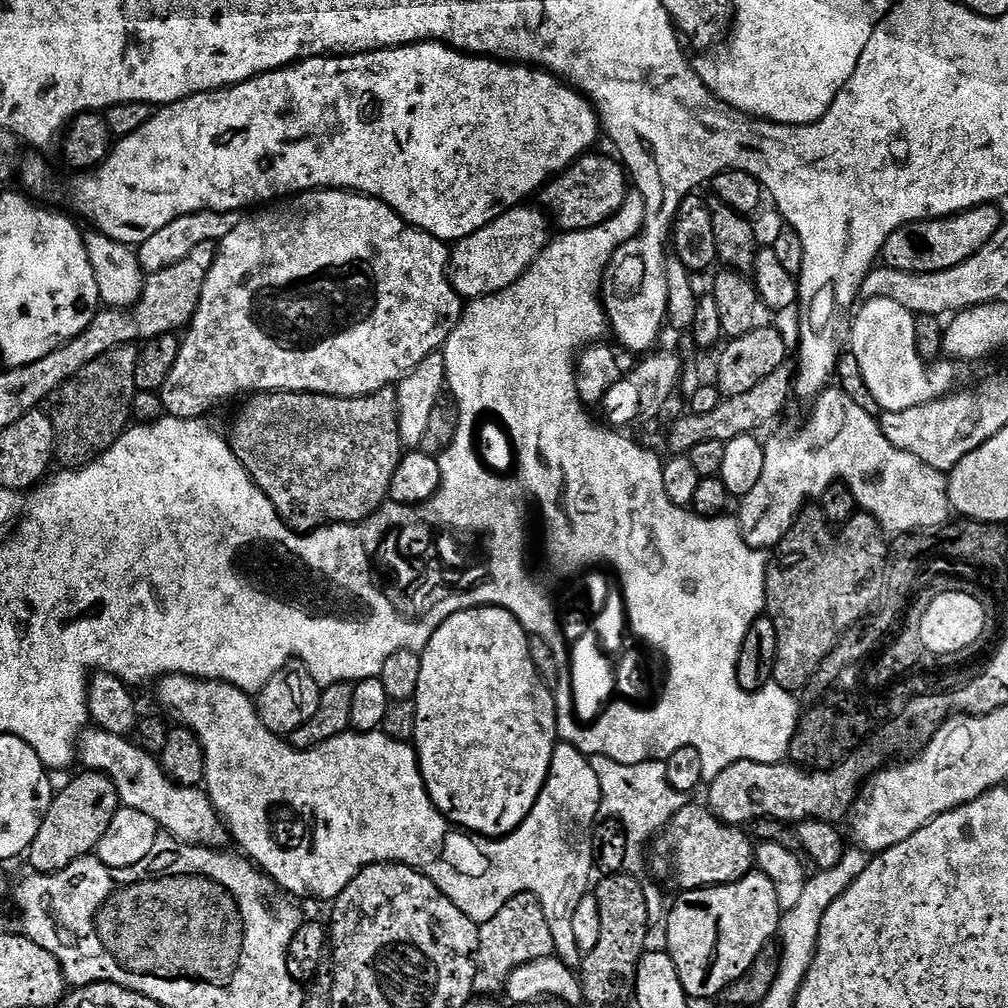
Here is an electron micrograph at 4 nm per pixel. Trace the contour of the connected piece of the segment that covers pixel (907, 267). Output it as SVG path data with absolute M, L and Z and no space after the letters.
M982 204L969 212L959 212L956 216L941 216L939 220L917 220L915 224L904 224L884 243L882 260L889 268L897 268L903 272L941 272L950 270L962 262L966 262L988 242L996 237L1002 217L996 204Z

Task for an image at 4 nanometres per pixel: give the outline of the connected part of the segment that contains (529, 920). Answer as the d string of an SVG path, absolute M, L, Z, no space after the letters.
M530 892L510 898L510 902L506 902L506 906L502 906L494 918L479 925L479 929L480 950L475 991L480 994L503 993L515 968L533 964L535 960L547 960L555 953L552 951L558 948L547 914L544 913L544 905Z

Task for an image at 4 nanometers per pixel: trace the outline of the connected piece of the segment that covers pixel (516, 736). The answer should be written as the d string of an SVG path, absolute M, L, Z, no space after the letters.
M485 606L483 608L467 608L446 618L446 622L442 622L442 626L438 626L438 630L430 638L427 648L422 652L422 678L418 678L418 690L414 697L416 702L414 747L420 757L424 784L432 795L432 803L448 817L453 825L461 824L462 827L469 828L470 831L477 832L480 836L503 838L522 826L522 822L532 813L538 802L540 792L548 781L552 760L556 757L558 743L556 696L548 689L551 687L536 667L532 657L532 643L527 627L521 624L515 614L499 606Z

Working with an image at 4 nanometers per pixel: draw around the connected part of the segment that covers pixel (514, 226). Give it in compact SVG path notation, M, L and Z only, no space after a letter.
M517 206L504 212L494 222L482 226L482 230L470 234L451 249L450 275L461 297L484 297L506 290L532 267L548 247L547 218L536 208L524 207L528 206Z

